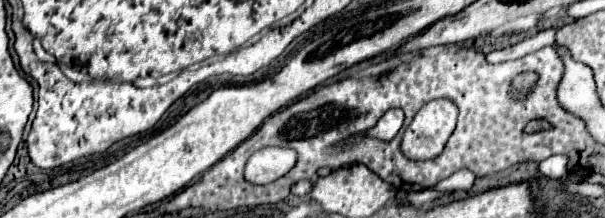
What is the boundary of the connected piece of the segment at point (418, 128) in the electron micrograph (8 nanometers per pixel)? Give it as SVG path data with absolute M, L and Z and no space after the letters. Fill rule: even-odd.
M434 100L420 108L412 124L404 130L400 150L418 160L436 158L454 132L458 108L450 100Z

